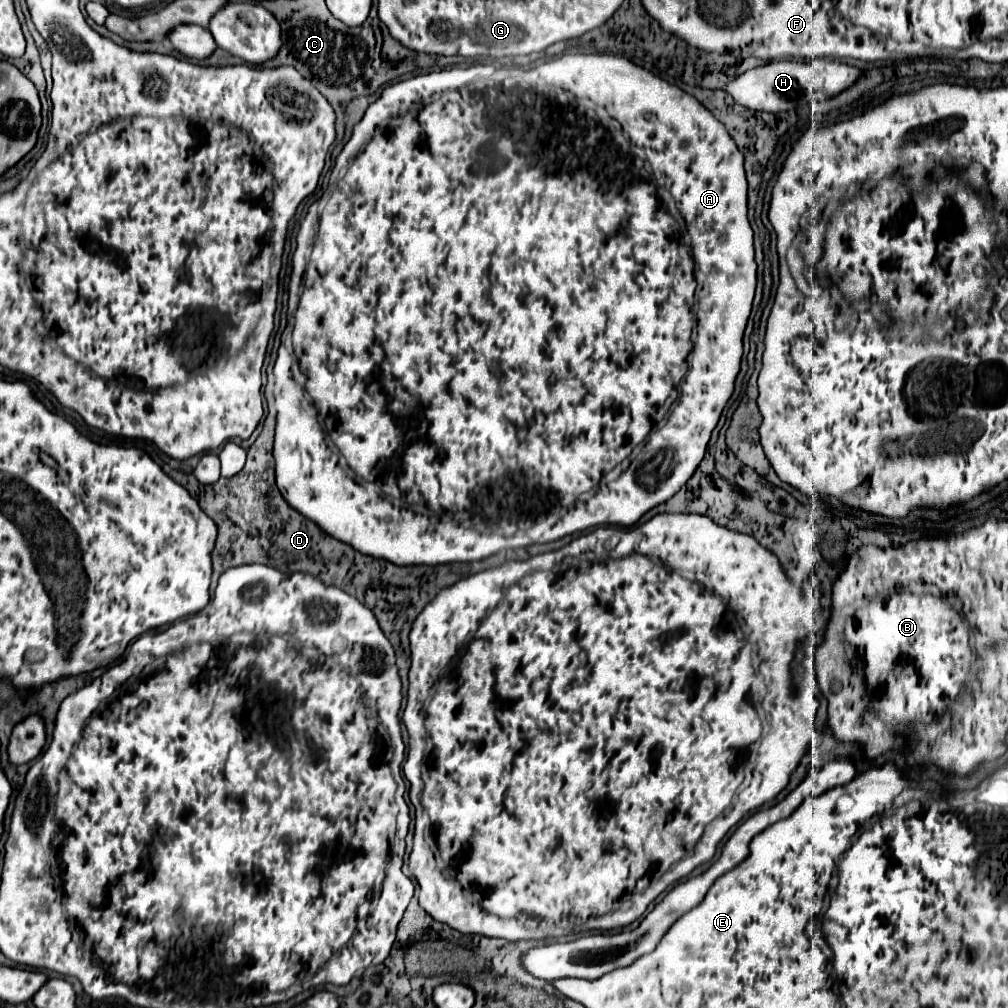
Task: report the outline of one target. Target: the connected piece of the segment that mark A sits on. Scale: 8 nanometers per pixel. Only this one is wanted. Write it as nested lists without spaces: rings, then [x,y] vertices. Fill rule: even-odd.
[[[568,53],[568,55],[562,55],[562,57],[560,57],[560,59],[558,59],[558,61],[550,61],[550,63],[544,63],[544,65],[540,65],[540,67],[534,67],[534,69],[528,69],[528,71],[524,71],[524,69],[520,69],[520,67],[514,67],[514,69],[494,69],[494,65],[472,65],[472,67],[466,67],[466,69],[460,69],[460,67],[456,67],[456,69],[442,69],[442,70],[440,70],[440,71],[436,71],[436,73],[428,73],[428,74],[425,74],[425,75],[417,75],[417,76],[414,76],[414,77],[411,77],[411,78],[409,78],[409,79],[406,79],[406,80],[403,80],[403,81],[400,81],[400,82],[397,82],[397,83],[396,83],[396,85],[390,85],[390,87],[386,87],[386,89],[384,89],[384,91],[382,91],[382,95],[380,95],[380,99],[378,99],[378,101],[376,101],[376,103],[372,103],[372,105],[370,105],[370,107],[368,107],[368,109],[366,109],[366,113],[364,113],[364,117],[362,117],[362,119],[360,119],[360,123],[358,123],[358,125],[356,125],[356,127],[354,127],[354,131],[352,131],[352,137],[350,137],[350,141],[348,141],[348,143],[346,143],[346,145],[344,145],[344,149],[342,149],[342,153],[340,153],[340,154],[339,154],[339,155],[338,155],[338,156],[337,156],[337,158],[336,158],[336,161],[335,161],[335,165],[334,165],[334,167],[333,167],[333,169],[332,169],[332,171],[331,171],[331,175],[330,175],[330,181],[329,181],[329,183],[330,183],[330,186],[331,186],[331,187],[336,187],[336,189],[334,189],[334,193],[332,193],[332,197],[330,197],[330,201],[328,201],[328,205],[326,205],[326,207],[324,207],[324,211],[322,211],[322,215],[320,215],[320,225],[318,225],[318,231],[316,231],[316,235],[314,235],[314,249],[312,249],[312,245],[308,245],[308,247],[306,247],[306,249],[304,249],[304,253],[302,253],[302,255],[296,255],[296,250],[295,250],[295,252],[294,252],[294,254],[293,254],[293,257],[292,257],[292,266],[293,266],[293,271],[292,271],[292,275],[291,275],[291,279],[290,279],[290,283],[289,283],[289,288],[288,288],[288,292],[289,292],[289,299],[288,299],[288,312],[287,312],[287,319],[288,319],[288,320],[289,320],[289,321],[288,321],[288,322],[294,322],[294,320],[295,320],[295,319],[294,319],[294,314],[295,314],[295,312],[296,312],[296,325],[294,325],[294,331],[292,331],[292,343],[294,343],[294,355],[296,355],[296,359],[298,359],[298,365],[300,365],[300,371],[302,371],[302,373],[304,373],[304,375],[306,375],[306,385],[304,385],[304,387],[302,387],[302,385],[298,385],[298,383],[296,383],[296,381],[294,381],[294,377],[292,377],[292,371],[290,371],[290,367],[292,367],[292,359],[288,359],[288,351],[286,351],[286,347],[280,347],[280,349],[278,349],[278,359],[276,359],[276,363],[274,363],[274,371],[272,371],[272,373],[274,373],[274,379],[276,379],[276,389],[274,389],[274,399],[276,399],[276,411],[278,411],[278,413],[276,413],[276,435],[274,435],[274,461],[276,461],[276,467],[274,467],[274,473],[276,473],[276,487],[278,487],[278,489],[280,489],[280,493],[282,493],[282,495],[284,495],[284,499],[286,499],[286,501],[288,501],[288,505],[290,505],[290,507],[294,507],[294,509],[296,509],[296,511],[298,511],[298,513],[302,513],[302,515],[306,515],[306,517],[308,517],[308,519],[310,519],[310,521],[314,521],[314,523],[316,523],[316,525],[318,525],[318,527],[320,527],[320,529],[322,529],[322,531],[326,531],[326,533],[328,533],[328,535],[332,535],[332,537],[334,537],[334,539],[340,539],[340,541],[344,541],[344,543],[346,543],[346,545],[350,545],[350,547],[354,547],[354,549],[356,549],[356,551],[360,551],[360,553],[364,553],[364,555],[370,555],[370,557],[376,557],[376,559],[388,559],[388,561],[390,561],[390,563],[394,563],[394,565],[444,565],[444,563],[462,563],[462,561],[482,561],[482,559],[486,559],[486,557],[490,557],[490,555],[494,555],[494,553],[498,553],[498,551],[502,551],[502,549],[512,549],[512,547],[518,547],[518,545],[520,545],[520,543],[522,543],[522,545],[530,545],[530,543],[548,543],[548,541],[556,541],[556,539],[560,539],[560,537],[566,537],[566,535],[572,535],[572,533],[576,533],[576,531],[586,531],[586,529],[590,529],[590,527],[596,527],[596,525],[624,525],[624,527],[630,527],[630,525],[634,525],[634,523],[636,523],[636,521],[638,521],[638,519],[640,519],[640,517],[642,517],[642,515],[644,515],[644,513],[646,513],[646,511],[648,511],[648,509],[652,509],[652,507],[656,507],[656,505],[660,505],[660,503],[664,503],[664,501],[668,501],[668,499],[670,499],[670,497],[672,497],[672,495],[674,495],[674,493],[678,493],[678,491],[680,491],[680,489],[682,489],[682,487],[684,487],[684,485],[686,485],[686,481],[688,481],[688,479],[690,479],[690,477],[692,477],[692,473],[694,473],[694,471],[696,471],[696,467],[698,467],[698,463],[700,463],[700,461],[702,461],[702,459],[704,459],[704,453],[706,453],[706,445],[708,445],[708,439],[710,439],[710,433],[712,433],[712,429],[714,429],[714,427],[716,427],[716,423],[718,423],[718,419],[720,419],[720,415],[722,415],[722,409],[724,409],[724,405],[726,405],[726,403],[728,403],[728,399],[730,399],[730,395],[732,395],[732,391],[734,391],[734,379],[736,379],[736,375],[738,375],[738,371],[740,371],[740,359],[742,359],[742,335],[744,335],[744,327],[746,327],[746,323],[748,323],[748,317],[750,317],[750,311],[752,311],[752,299],[754,299],[754,291],[756,291],[756,261],[754,261],[754,247],[752,247],[752,227],[750,227],[750,223],[748,223],[748,217],[746,217],[746,211],[748,211],[748,205],[746,205],[746,175],[744,175],[744,165],[742,165],[742,163],[744,163],[744,159],[742,159],[742,153],[740,153],[740,151],[738,151],[738,147],[736,147],[736,143],[734,143],[734,141],[732,141],[732,137],[730,137],[730,135],[728,135],[728,131],[726,131],[726,127],[724,127],[724,125],[722,125],[722,123],[720,123],[720,121],[718,121],[718,119],[714,119],[714,117],[712,117],[712,113],[710,113],[710,111],[708,111],[708,109],[706,109],[706,107],[704,107],[704,105],[700,105],[700,103],[698,103],[698,101],[696,101],[696,99],[694,99],[694,97],[692,97],[692,95],[688,95],[688,93],[686,93],[686,91],[682,91],[682,89],[678,89],[678,87],[676,87],[676,85],[670,85],[670,83],[668,83],[668,81],[664,81],[664,79],[660,79],[660,77],[656,77],[656,75],[652,75],[652,73],[650,73],[650,71],[646,71],[646,69],[644,69],[644,67],[638,67],[638,65],[634,65],[634,63],[632,63],[632,61],[628,61],[628,59],[626,59],[626,57],[618,57],[618,55],[606,55],[606,53],[590,53],[590,55],[580,55],[580,53],[574,53],[574,55],[570,55],[570,53]],[[656,183],[658,183],[658,185],[664,185],[664,187],[666,187],[666,189],[668,189],[668,191],[670,191],[670,193],[672,193],[672,197],[674,197],[674,201],[676,201],[676,209],[678,209],[678,211],[680,211],[680,213],[682,213],[682,217],[684,217],[684,221],[686,221],[686,225],[688,225],[688,233],[690,233],[690,237],[692,237],[692,255],[694,255],[694,259],[696,259],[696,269],[700,269],[700,271],[704,271],[704,273],[706,273],[706,281],[704,281],[704,289],[702,289],[702,297],[700,297],[700,307],[698,307],[698,313],[696,313],[696,317],[698,317],[698,329],[696,329],[696,345],[694,345],[694,351],[693,351],[693,349],[692,349],[692,341],[690,341],[690,333],[692,333],[692,327],[694,327],[694,324],[695,324],[695,321],[696,321],[696,318],[695,318],[695,315],[694,315],[694,313],[693,313],[693,310],[692,310],[692,306],[693,306],[693,299],[694,299],[694,292],[695,292],[695,289],[696,289],[696,277],[694,277],[694,259],[692,259],[692,257],[690,257],[690,253],[688,253],[688,247],[686,247],[686,243],[684,243],[684,239],[682,239],[682,231],[680,231],[680,227],[678,227],[678,223],[676,223],[676,225],[674,225],[674,223],[672,223],[672,219],[674,219],[674,217],[672,217],[672,215],[670,215],[670,213],[668,213],[668,207],[666,207],[666,203],[664,203],[664,201],[662,201],[662,197],[660,197],[660,195],[658,195],[658,189],[656,189]],[[672,327],[674,327],[674,329],[678,329],[678,333],[676,333],[676,335],[672,335]],[[374,341],[376,341],[376,343],[378,343],[378,345],[380,345],[380,349],[382,349],[382,351],[380,351],[380,357],[372,357],[372,355],[370,355],[370,347],[372,347],[372,345],[374,345]],[[676,397],[678,397],[678,403],[676,403],[676,407],[674,407],[674,411],[672,411],[672,413],[670,413],[670,415],[668,415],[668,419],[666,419],[666,423],[664,423],[664,425],[662,425],[662,427],[660,427],[660,429],[654,429],[654,427],[656,427],[656,425],[658,425],[658,423],[660,423],[660,421],[662,421],[662,419],[664,419],[664,417],[666,417],[666,413],[668,413],[668,409],[670,409],[670,407],[672,407],[672,403],[674,403],[674,401],[676,401]],[[318,419],[320,419],[320,425],[322,425],[322,427],[324,427],[324,431],[326,431],[326,435],[328,435],[328,439],[330,439],[330,441],[332,441],[332,443],[334,443],[334,445],[336,445],[336,447],[338,447],[338,451],[340,451],[340,453],[342,453],[342,455],[344,455],[344,459],[346,459],[346,463],[348,463],[348,467],[350,467],[350,469],[352,469],[352,471],[354,471],[354,475],[356,475],[356,477],[360,477],[360,479],[362,479],[362,481],[368,481],[368,483],[376,483],[376,485],[378,485],[378,489],[376,489],[376,487],[362,487],[362,483],[360,483],[360,479],[352,479],[352,477],[348,477],[348,473],[346,473],[346,471],[342,471],[342,469],[340,469],[340,465],[338,465],[338,455],[334,455],[334,453],[332,453],[332,451],[330,451],[330,449],[328,449],[328,445],[326,445],[326,443],[324,443],[324,431],[322,431],[322,429],[320,429],[320,425],[318,425]],[[636,445],[644,445],[644,447],[642,447],[642,449],[640,449],[640,453],[638,453],[638,457],[636,457],[636,459],[634,459],[634,461],[632,461],[632,463],[630,463],[630,467],[628,467],[628,469],[626,469],[626,471],[622,471],[622,473],[620,473],[620,477],[618,477],[618,479],[614,479],[614,481],[610,481],[610,483],[608,483],[608,485],[602,485],[602,483],[600,483],[600,479],[602,479],[602,475],[606,475],[606,473],[610,473],[610,471],[612,471],[612,469],[614,469],[614,467],[618,467],[618,465],[620,465],[620,463],[622,463],[622,461],[624,461],[624,459],[628,459],[628,457],[630,457],[630,455],[632,455],[632,451],[634,451],[634,447],[636,447]],[[592,489],[596,489],[596,493],[594,493],[594,495],[592,495],[592,497],[590,497],[590,501],[588,501],[588,499],[582,499],[582,501],[580,501],[580,497],[582,497],[582,495],[584,495],[584,493],[590,493],[590,491],[592,491]],[[548,517],[554,517],[554,521],[556,521],[556,523],[554,523],[554,525],[552,525],[552,527],[550,527],[550,525],[548,525],[548,531],[544,531],[544,533],[542,533],[542,535],[538,535],[538,537],[536,537],[536,539],[538,539],[538,541],[522,541],[522,537],[520,537],[520,539],[518,539],[518,537],[516,537],[516,531],[520,531],[520,529],[530,529],[530,527],[534,527],[534,525],[536,525],[536,523],[540,523],[540,521],[548,521]]]

